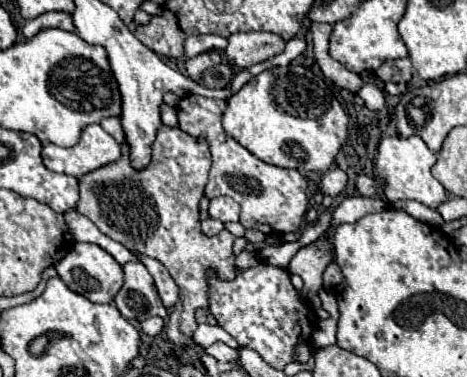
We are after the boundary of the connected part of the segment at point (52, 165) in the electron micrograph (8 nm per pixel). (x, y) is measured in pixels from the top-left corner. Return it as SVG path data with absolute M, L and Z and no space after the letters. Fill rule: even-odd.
M89 124L79 142L71 148L61 148L55 144L43 146L43 162L53 172L63 172L69 176L83 176L105 164L115 162L121 156L121 148L113 136L109 136L101 124Z

